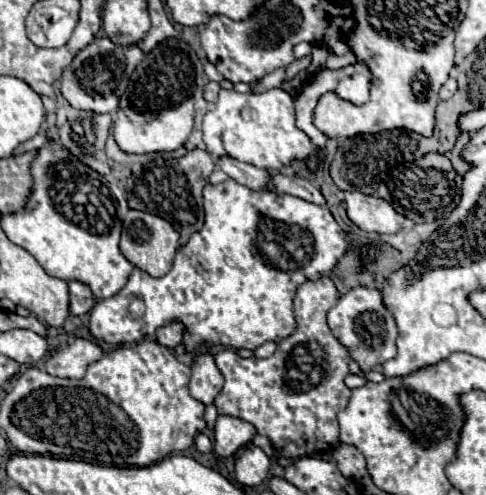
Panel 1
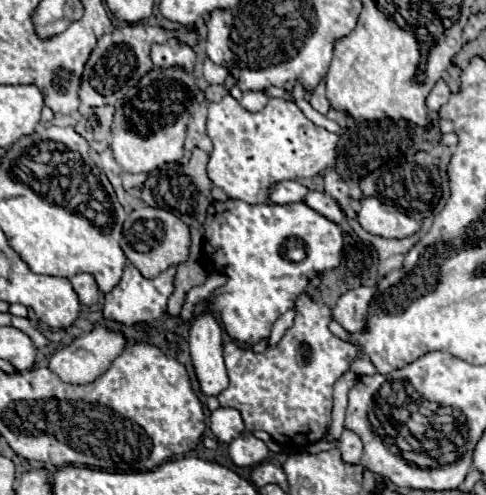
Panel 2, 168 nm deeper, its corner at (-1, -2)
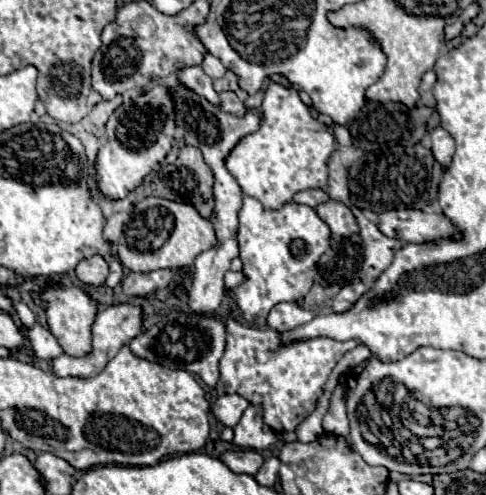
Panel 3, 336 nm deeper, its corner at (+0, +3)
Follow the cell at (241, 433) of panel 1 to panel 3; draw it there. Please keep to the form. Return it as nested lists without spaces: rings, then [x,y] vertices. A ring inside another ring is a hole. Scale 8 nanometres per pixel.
[[[233,393],[233,395],[221,395],[221,397],[215,401],[213,415],[215,415],[223,425],[235,427],[247,407],[249,407],[249,401],[243,399],[241,395],[235,395],[235,393]]]

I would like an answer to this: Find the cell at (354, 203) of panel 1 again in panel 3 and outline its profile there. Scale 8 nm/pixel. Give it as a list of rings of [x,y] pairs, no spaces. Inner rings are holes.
[[[415,209],[385,211],[377,225],[387,237],[409,243],[429,243],[439,239],[459,239],[459,229],[443,213],[425,213]]]

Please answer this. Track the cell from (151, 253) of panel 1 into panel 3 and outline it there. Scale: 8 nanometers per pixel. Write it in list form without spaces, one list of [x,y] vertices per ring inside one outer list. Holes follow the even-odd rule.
[[[147,197],[135,205],[131,219],[123,225],[123,237],[117,243],[117,255],[129,271],[185,269],[195,257],[213,245],[215,233],[209,219],[201,217],[191,203],[177,203],[161,197]]]

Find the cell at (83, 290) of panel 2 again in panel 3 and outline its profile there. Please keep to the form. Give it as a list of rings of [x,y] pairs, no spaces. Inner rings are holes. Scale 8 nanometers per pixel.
[[[93,255],[85,261],[81,261],[75,269],[75,275],[85,283],[85,285],[103,285],[109,273],[109,265],[101,255]]]

